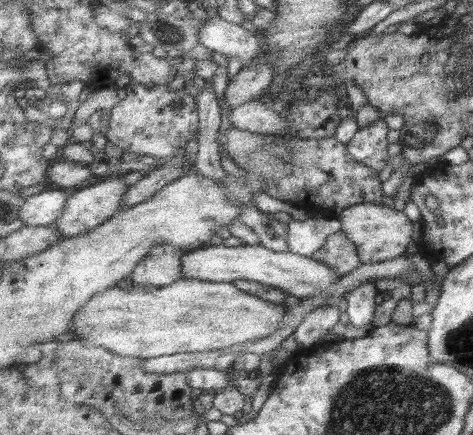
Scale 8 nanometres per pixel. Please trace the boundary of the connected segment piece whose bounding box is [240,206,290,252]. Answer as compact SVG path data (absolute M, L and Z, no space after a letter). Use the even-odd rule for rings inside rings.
M242 206L240 220L250 226L260 238L260 244L277 252L289 251L288 230L289 223L269 218L267 213Z

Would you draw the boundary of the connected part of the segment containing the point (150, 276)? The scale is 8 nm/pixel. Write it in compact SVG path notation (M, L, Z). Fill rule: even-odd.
M155 245L133 272L134 285L167 286L183 279L184 250L171 245Z

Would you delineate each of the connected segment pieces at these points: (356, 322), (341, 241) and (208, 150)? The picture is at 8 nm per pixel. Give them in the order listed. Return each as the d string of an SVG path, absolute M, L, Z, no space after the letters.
M375 282L366 283L345 296L348 301L346 308L348 320L356 328L369 328L375 318L375 304L379 293L375 285Z
M344 230L329 236L325 246L312 257L325 265L329 265L331 269L335 269L341 277L355 272L363 264L363 260L357 252L357 245Z
M208 81L208 87L196 96L198 113L200 114L198 153L194 172L203 176L221 181L225 177L225 170L221 166L221 152L219 152L219 128L221 128L221 106L217 102L217 94L212 87L212 81Z

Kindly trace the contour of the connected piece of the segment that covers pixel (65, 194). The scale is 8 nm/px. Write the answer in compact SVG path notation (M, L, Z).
M63 188L52 189L27 198L19 212L19 220L29 226L54 225L63 217L70 192Z

